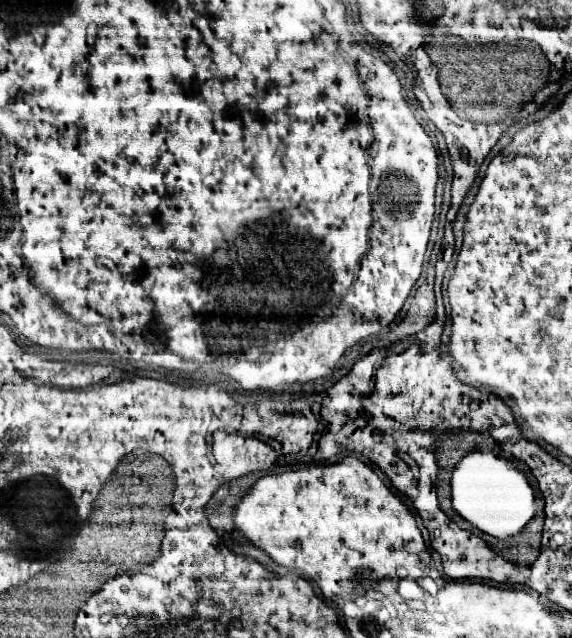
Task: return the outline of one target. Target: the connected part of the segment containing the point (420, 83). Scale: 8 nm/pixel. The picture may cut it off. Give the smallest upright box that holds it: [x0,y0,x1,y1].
[414,73,506,205]

